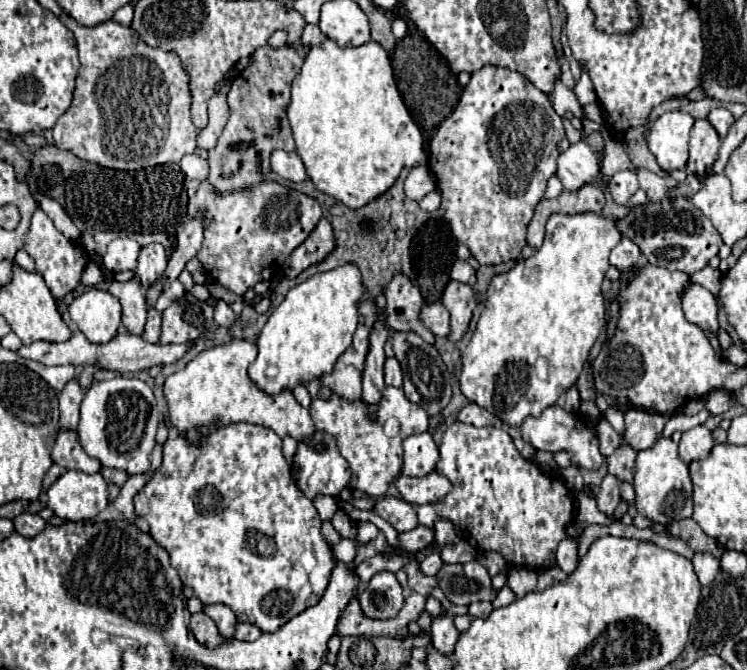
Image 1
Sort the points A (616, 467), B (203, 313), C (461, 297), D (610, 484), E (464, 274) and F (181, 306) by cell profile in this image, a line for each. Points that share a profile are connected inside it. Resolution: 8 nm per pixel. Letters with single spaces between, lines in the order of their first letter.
A
B F
C
D
E

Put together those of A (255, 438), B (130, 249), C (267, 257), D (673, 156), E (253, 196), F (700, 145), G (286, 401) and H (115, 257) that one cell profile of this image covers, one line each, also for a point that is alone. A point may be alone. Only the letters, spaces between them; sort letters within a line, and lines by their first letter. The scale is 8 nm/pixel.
A
B H
C E
D
F
G

